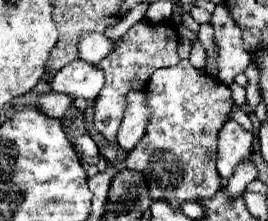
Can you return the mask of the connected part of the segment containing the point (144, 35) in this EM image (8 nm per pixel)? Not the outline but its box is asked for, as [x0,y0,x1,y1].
[94,22,180,142]

